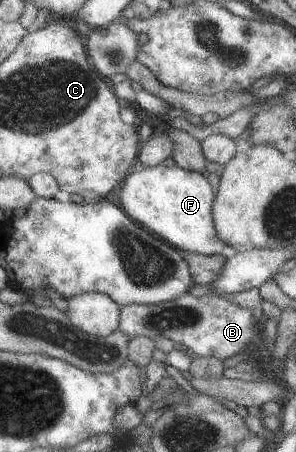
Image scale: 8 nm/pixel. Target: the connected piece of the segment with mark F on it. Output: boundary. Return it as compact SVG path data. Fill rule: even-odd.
M157 166L133 169L120 184L119 204L137 224L180 251L195 254L227 253L218 237L212 219L215 188L206 174L180 166Z

